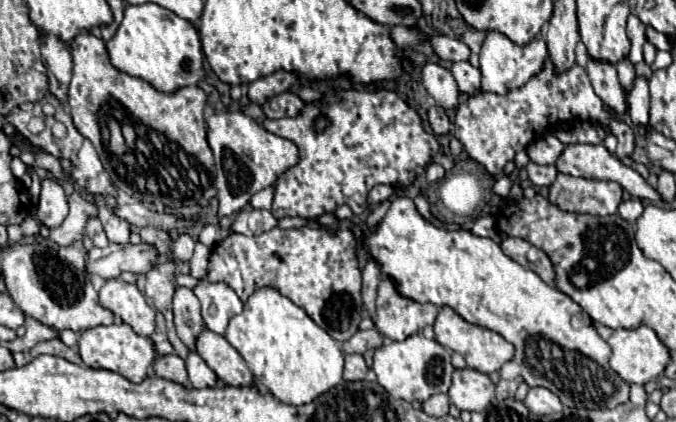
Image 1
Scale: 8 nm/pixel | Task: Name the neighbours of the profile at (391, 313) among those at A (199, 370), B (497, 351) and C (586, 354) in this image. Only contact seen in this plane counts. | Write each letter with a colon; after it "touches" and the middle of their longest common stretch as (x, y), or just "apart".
A: apart
B: touches (437, 315)
C: touches (405, 295)

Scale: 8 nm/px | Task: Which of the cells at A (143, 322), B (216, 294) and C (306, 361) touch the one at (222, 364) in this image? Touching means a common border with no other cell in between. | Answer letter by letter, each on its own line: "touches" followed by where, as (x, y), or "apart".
A: apart
B: touches (213, 331)
C: touches (241, 356)

